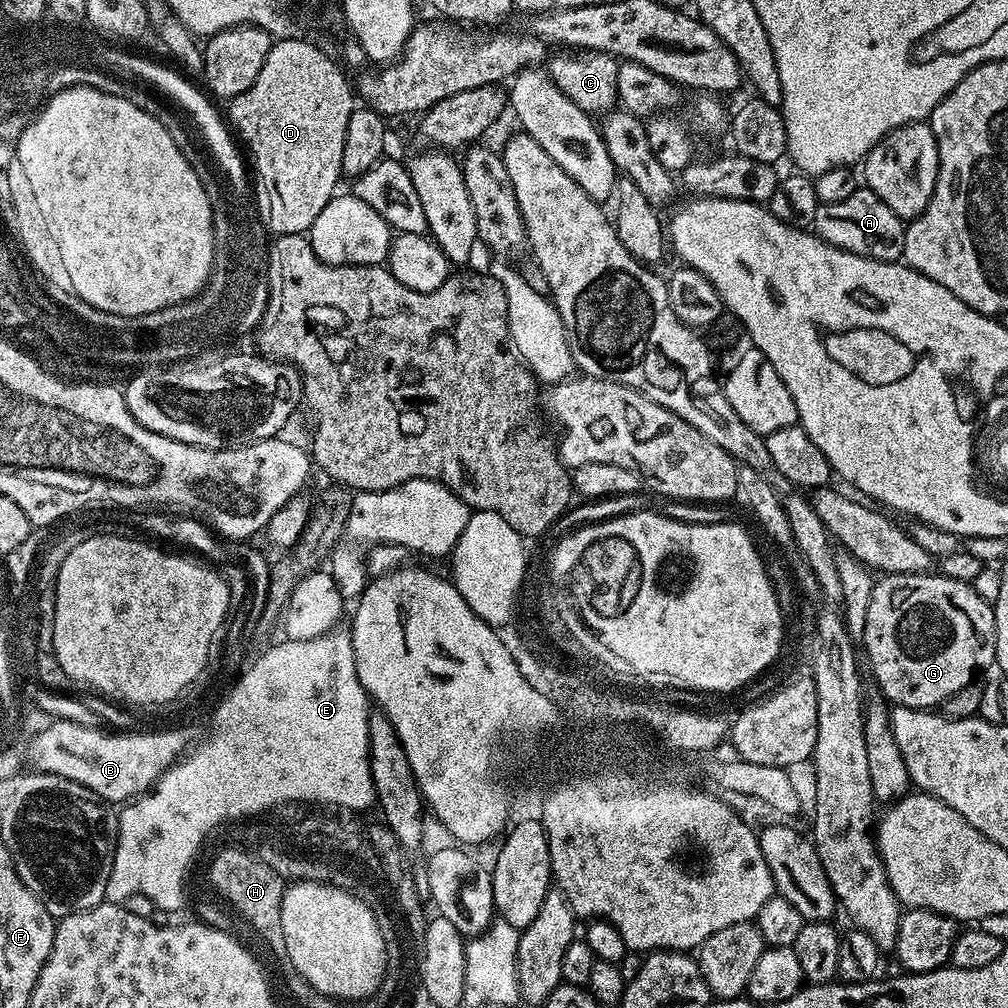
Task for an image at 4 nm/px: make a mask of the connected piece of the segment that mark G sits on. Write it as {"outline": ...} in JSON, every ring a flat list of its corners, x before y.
{"outline":[[884,574,879,577,872,585,872,593,870,594,870,610,866,610,866,630,862,641,862,648,868,651,868,664,872,667,872,676,876,679,876,684,885,692,883,695,887,697,893,705,901,708,919,708,921,710,932,710,937,706,943,705,946,698,950,698,954,694,958,694,958,690,962,690,962,686,973,683,977,679,976,676,983,668,992,668,996,659,996,609,993,605,988,604,982,598,978,598,978,594,973,590,971,584,955,580,943,574,906,574,905,576,897,576,895,574]]}

